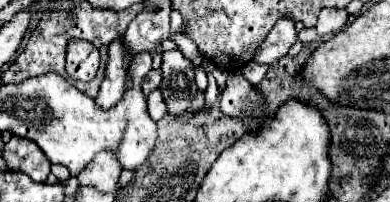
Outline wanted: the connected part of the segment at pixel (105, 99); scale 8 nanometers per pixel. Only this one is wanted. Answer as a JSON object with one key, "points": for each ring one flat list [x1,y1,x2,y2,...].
{"points":[[121,38,109,46,109,62,105,68,105,78,95,102,101,108,113,108,125,92,125,52,121,52]]}

